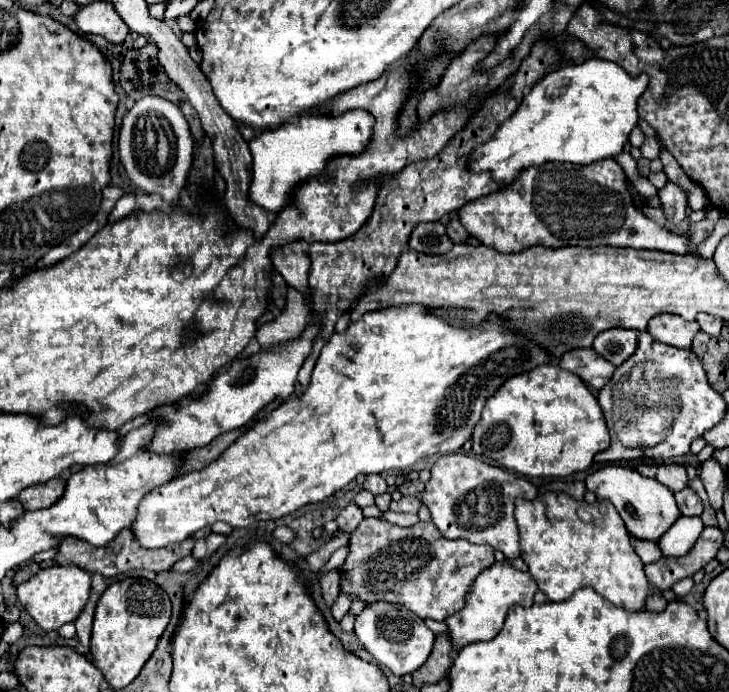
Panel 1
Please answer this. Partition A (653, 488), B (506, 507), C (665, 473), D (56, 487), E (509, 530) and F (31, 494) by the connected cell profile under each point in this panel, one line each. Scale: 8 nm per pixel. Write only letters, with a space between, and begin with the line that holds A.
A
B E
C
D F

